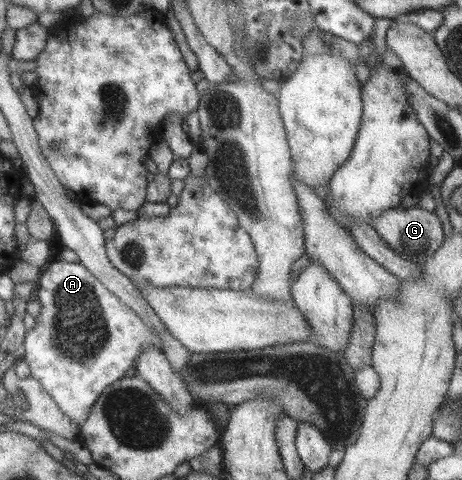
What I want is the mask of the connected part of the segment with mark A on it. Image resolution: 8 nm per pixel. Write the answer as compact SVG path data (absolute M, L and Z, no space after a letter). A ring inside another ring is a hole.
M58 257L43 269L37 281L36 298L42 310L35 317L35 329L26 332L27 345L23 347L24 358L30 366L31 376L37 378L44 390L58 403L60 410L78 426L82 425L100 393L113 382L134 368L145 348L153 346L164 352L159 336L126 306L111 290L98 280L82 263L67 262Z

